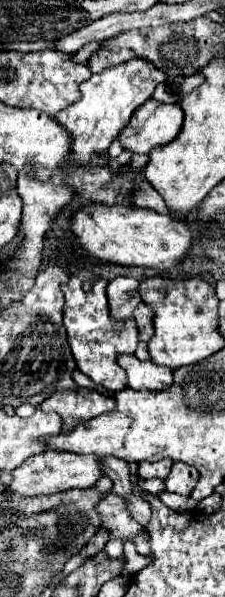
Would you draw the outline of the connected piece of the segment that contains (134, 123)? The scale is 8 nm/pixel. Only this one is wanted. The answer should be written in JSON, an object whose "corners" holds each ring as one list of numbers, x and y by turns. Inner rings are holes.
{"corners":[[150,98,132,114,118,140,124,150,148,154,154,146,174,140,182,128,182,120,184,114,178,104,162,104]]}

